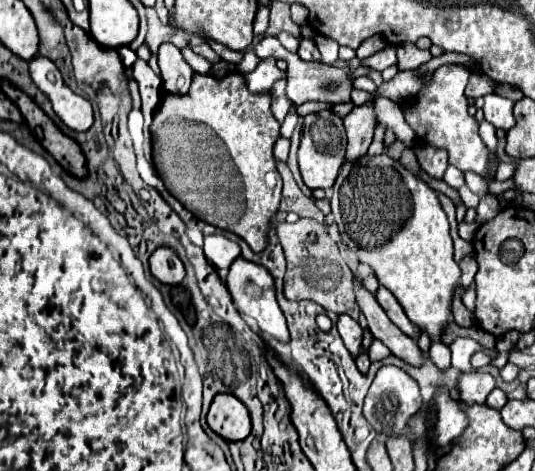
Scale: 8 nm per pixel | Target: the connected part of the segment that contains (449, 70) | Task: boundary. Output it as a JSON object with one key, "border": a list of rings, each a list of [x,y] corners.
{"border":[[[442,65],[434,71],[432,81],[420,89],[412,99],[412,105],[406,113],[408,125],[416,131],[418,141],[446,149],[450,155],[450,165],[460,171],[474,171],[484,175],[488,169],[488,149],[478,135],[478,123],[468,115],[468,101],[464,89],[470,77],[470,69],[464,65]]]}

